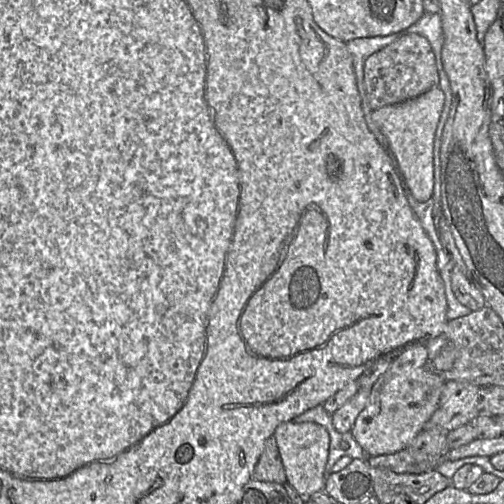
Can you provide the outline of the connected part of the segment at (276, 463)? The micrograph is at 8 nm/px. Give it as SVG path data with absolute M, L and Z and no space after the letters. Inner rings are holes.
M275 437L265 442L263 452L254 468L252 479L286 484L287 478Z

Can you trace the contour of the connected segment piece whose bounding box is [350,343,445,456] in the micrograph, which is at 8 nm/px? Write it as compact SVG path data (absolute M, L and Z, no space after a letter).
M425 343L407 346L373 385L365 408L350 430L367 456L388 455L407 448L437 410L445 381L429 366L428 355Z

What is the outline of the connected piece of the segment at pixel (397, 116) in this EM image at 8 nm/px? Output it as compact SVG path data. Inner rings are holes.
M435 86L418 97L386 105L372 112L374 124L387 141L387 148L401 176L403 189L410 190L420 202L432 199L435 180L437 181L439 151L442 144L442 132L437 132L437 129L444 102L444 92Z

